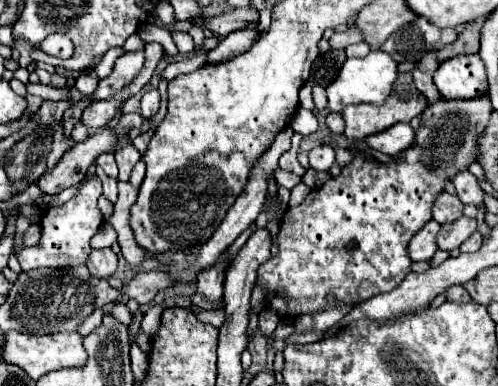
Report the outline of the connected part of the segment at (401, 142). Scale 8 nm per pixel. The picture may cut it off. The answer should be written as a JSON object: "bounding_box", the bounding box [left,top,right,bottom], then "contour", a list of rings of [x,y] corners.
{"bounding_box":[366,124,416,156],"contour":[[[396,124],[384,130],[384,134],[374,134],[372,138],[368,138],[366,144],[382,154],[398,156],[414,144],[414,138],[416,138],[416,130],[410,124]]]}

